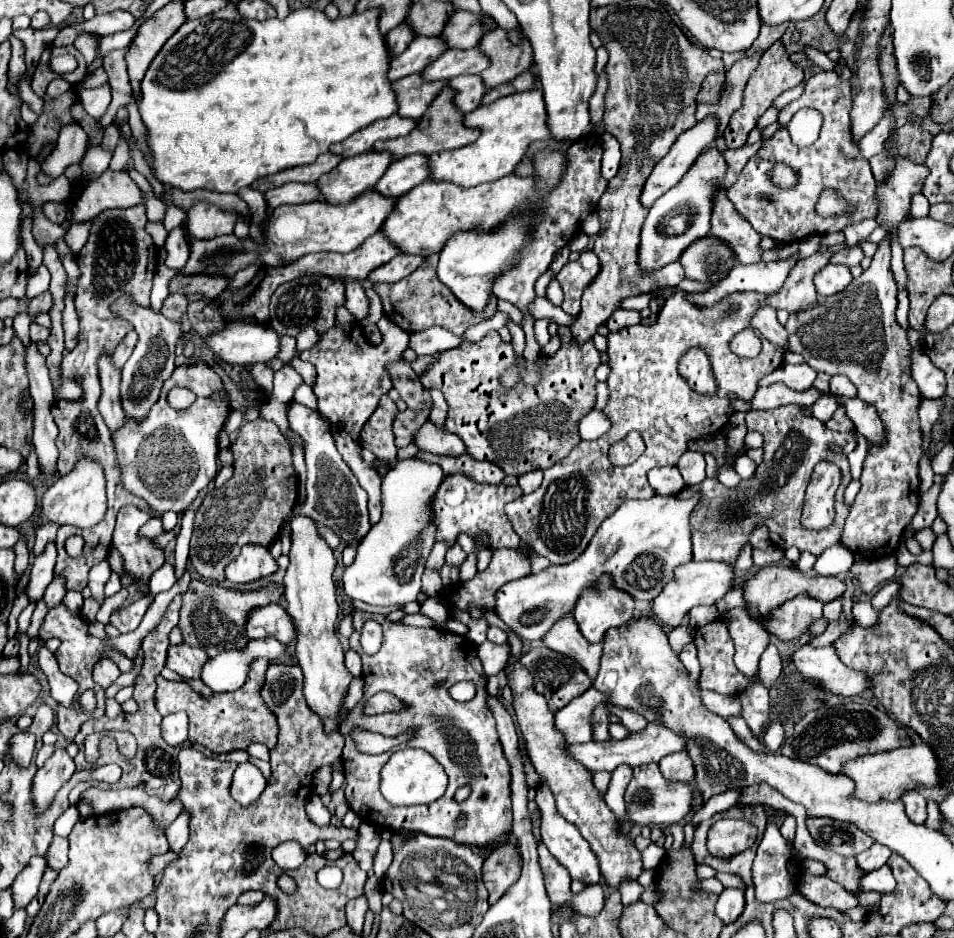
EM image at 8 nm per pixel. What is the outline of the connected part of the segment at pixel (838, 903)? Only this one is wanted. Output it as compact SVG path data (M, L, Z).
M802 876L798 890L818 906L832 906L838 910L858 906L856 896L852 892L846 892L846 888L828 876Z

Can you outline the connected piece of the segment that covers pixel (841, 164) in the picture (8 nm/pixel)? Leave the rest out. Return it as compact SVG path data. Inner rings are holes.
M820 72L820 74L814 74L806 82L806 90L798 100L782 108L778 116L782 128L748 160L738 182L730 186L730 190L726 190L726 196L730 196L736 212L746 216L746 222L750 222L750 226L756 232L770 236L776 242L792 244L812 234L842 232L847 225L862 222L866 218L876 218L878 214L876 196L874 196L876 180L872 176L870 164L866 162L862 154L858 154L858 144L850 136L850 104L852 104L850 82L842 80L834 72ZM800 108L816 108L824 116L820 138L812 146L806 146L806 148L796 146L790 140L790 134L786 130L786 124L792 120L792 116ZM774 162L786 162L800 174L800 182L796 188L778 190L768 182L766 172L772 168ZM824 188L836 188L844 198L852 200L856 206L854 214L851 217L820 218L816 216L814 204Z

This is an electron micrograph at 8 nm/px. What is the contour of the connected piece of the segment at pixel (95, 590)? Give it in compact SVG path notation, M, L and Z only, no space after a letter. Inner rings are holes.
M102 560L100 564L96 564L90 570L88 588L92 590L92 596L94 596L94 600L98 604L104 604L104 584L106 584L108 578L110 578L110 564L108 564L108 560Z

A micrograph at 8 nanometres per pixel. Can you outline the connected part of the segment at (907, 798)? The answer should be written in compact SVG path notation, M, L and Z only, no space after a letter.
M904 792L900 796L900 800L904 802L906 814L912 822L916 824L924 824L926 822L926 800L920 792Z

